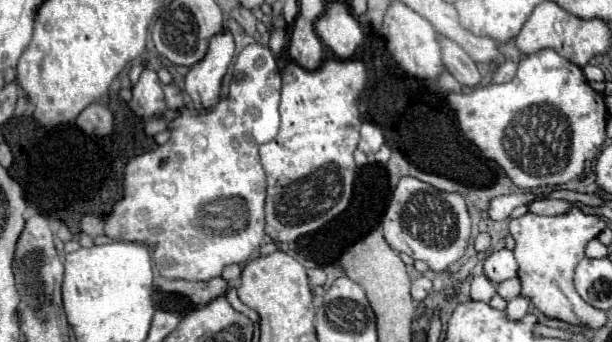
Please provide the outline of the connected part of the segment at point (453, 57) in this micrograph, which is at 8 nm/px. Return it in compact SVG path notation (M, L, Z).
M440 35L440 43L442 43L446 69L464 87L476 87L482 81L482 75L480 75L476 63L468 57L468 53L464 53L464 49L460 49L460 45L456 45L454 41L450 41L450 39L446 39L442 35Z

